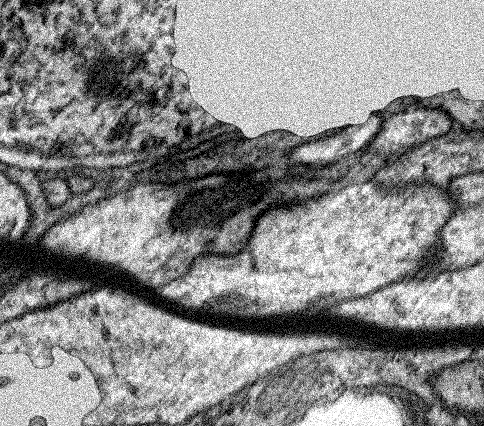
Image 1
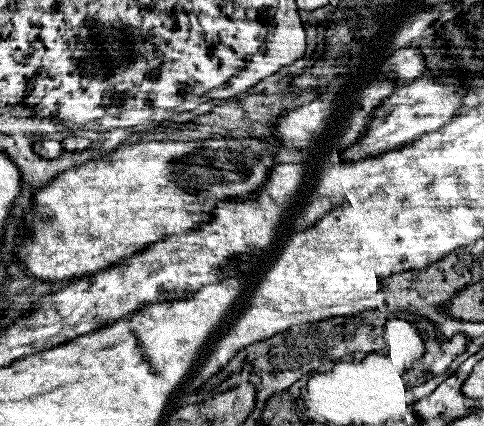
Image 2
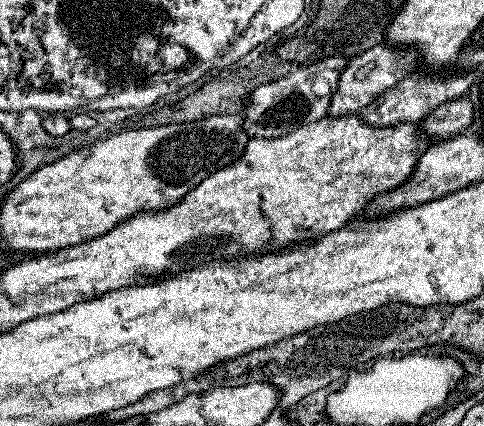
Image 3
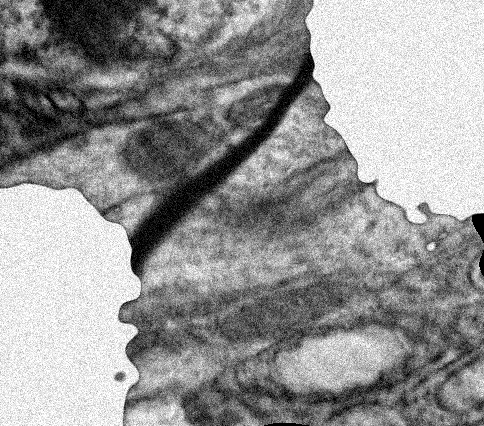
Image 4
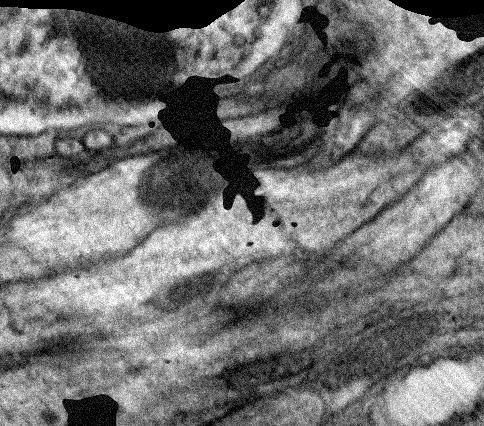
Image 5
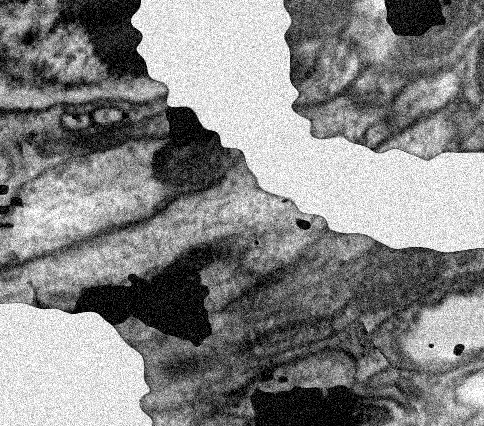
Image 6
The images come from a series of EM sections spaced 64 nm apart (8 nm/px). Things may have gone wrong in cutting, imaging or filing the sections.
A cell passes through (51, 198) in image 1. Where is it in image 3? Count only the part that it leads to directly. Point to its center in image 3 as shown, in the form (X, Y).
(57, 126)

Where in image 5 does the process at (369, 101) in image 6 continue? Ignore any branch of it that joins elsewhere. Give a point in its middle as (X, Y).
(387, 139)

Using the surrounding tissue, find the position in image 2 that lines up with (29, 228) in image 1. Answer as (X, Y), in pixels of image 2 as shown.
(30, 184)

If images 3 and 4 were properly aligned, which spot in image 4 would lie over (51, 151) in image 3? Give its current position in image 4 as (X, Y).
(44, 137)

